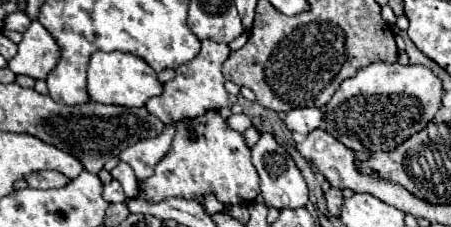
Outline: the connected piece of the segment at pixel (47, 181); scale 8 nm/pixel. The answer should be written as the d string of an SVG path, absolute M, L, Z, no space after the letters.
M35 171L25 175L25 181L29 187L35 189L55 189L55 187L63 187L67 185L67 177L63 177L63 173L55 173L55 171Z

